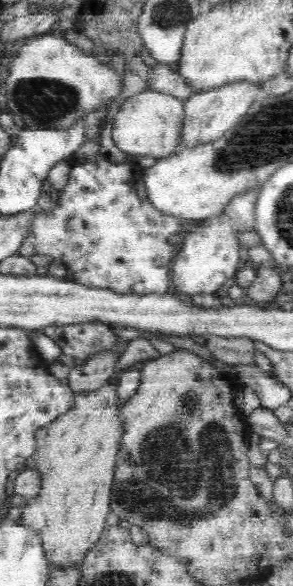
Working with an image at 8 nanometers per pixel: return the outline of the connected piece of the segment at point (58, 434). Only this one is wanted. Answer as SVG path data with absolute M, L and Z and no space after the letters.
M107 383L98 390L77 394L71 410L45 426L47 434L44 445L38 447L32 456L36 462L35 470L41 475L41 487L38 494L31 497L26 507L21 509L18 521L39 535L46 560L53 570L77 570L107 526L106 518L111 512L112 474L115 474L114 456L123 433L119 422L119 408L122 404L124 402L117 398L116 384Z

